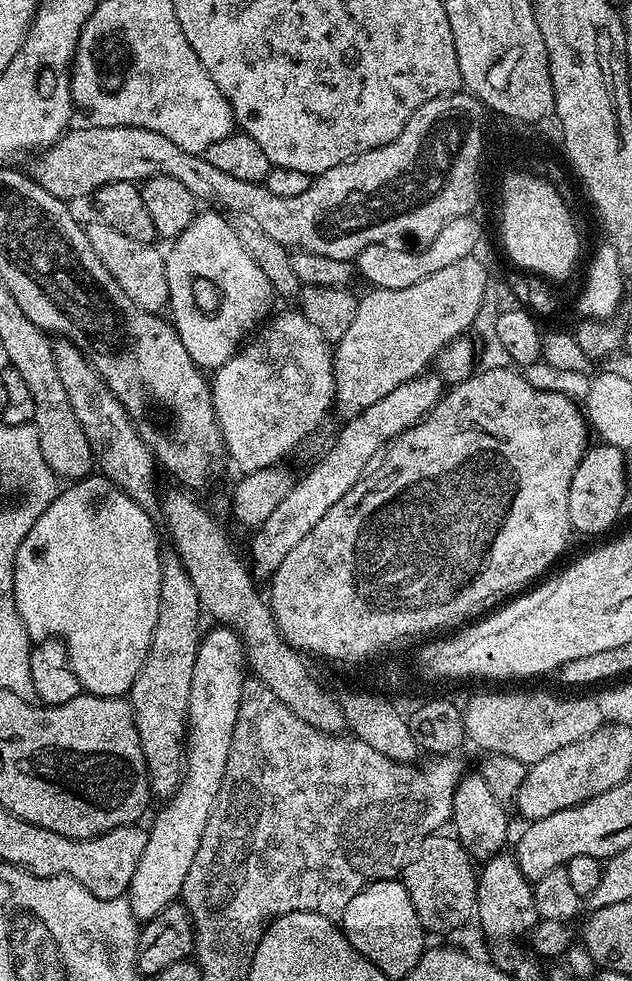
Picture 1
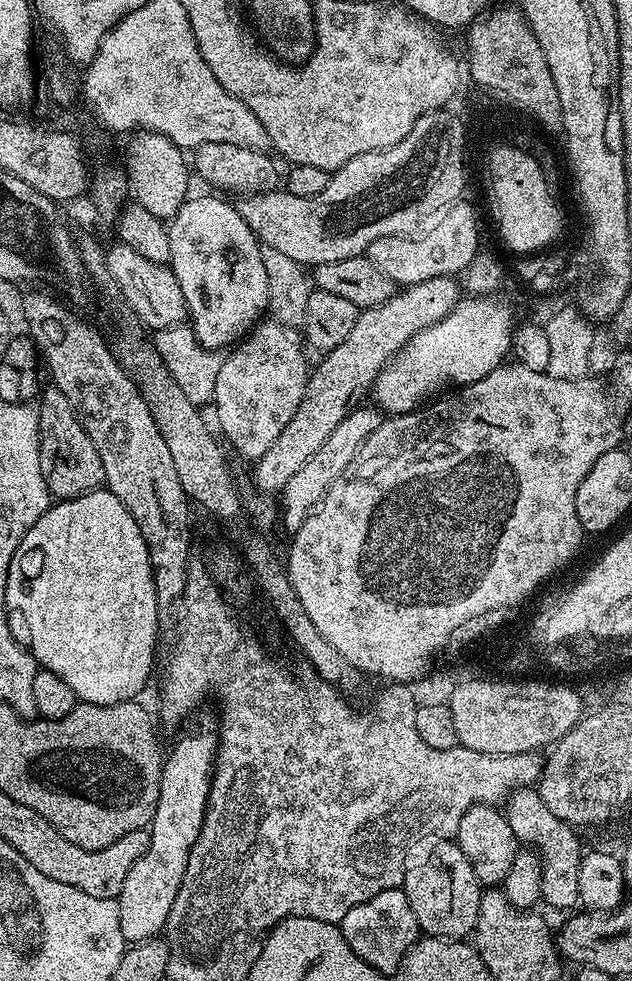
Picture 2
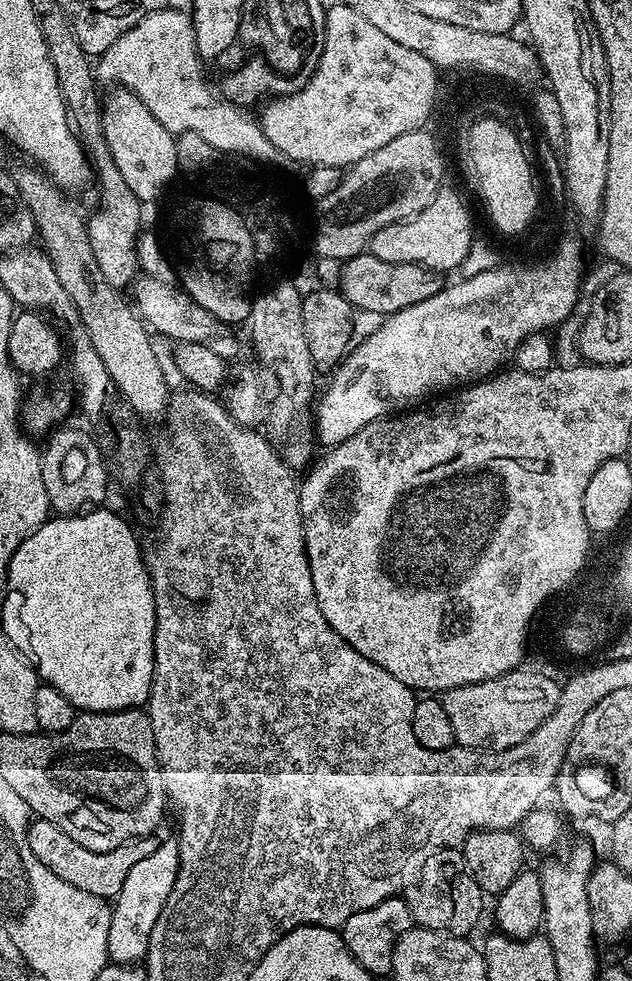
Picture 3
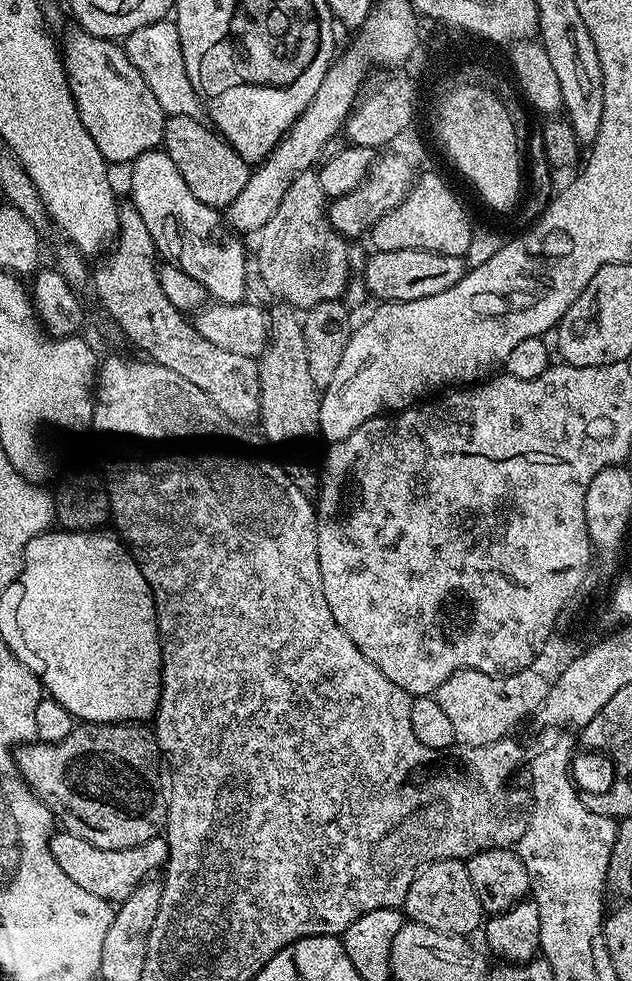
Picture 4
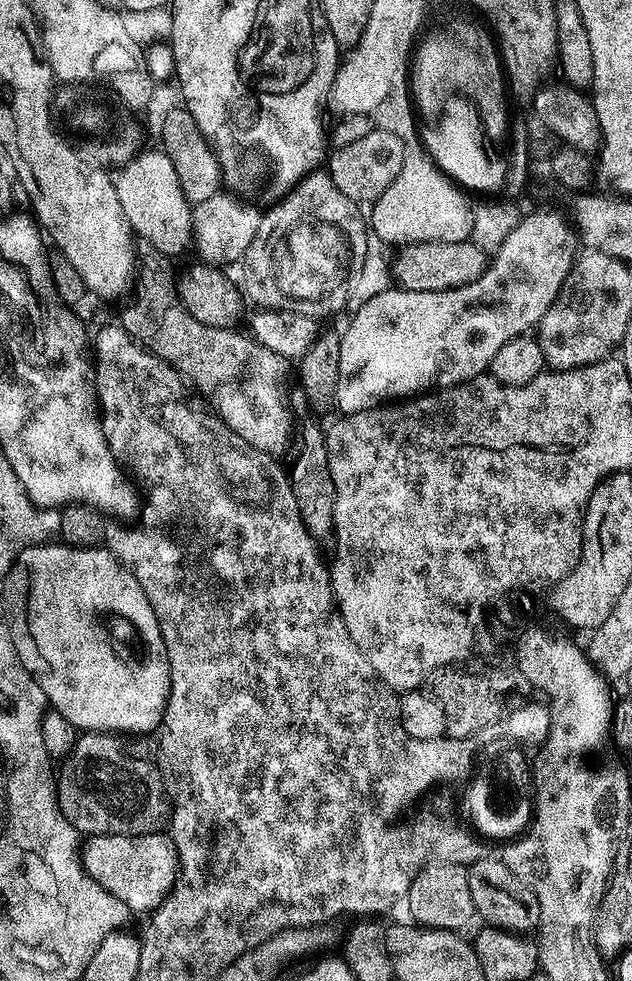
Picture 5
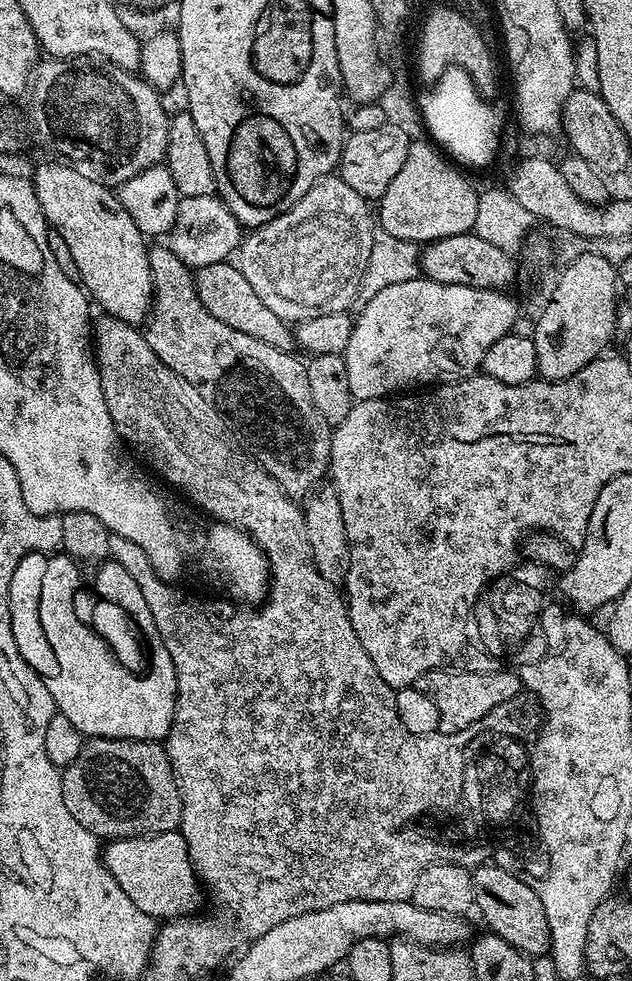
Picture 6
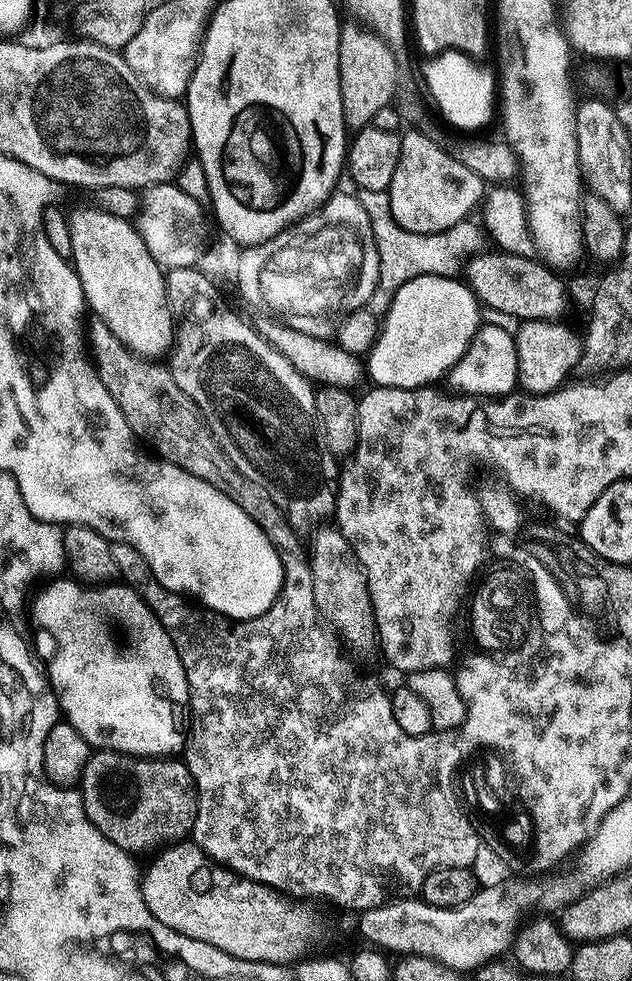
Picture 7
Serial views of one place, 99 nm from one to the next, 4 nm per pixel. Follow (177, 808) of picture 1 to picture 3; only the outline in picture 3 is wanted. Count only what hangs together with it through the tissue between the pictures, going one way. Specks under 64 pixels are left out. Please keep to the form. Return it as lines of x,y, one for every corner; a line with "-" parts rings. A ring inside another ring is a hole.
161,839
154,854
150,854
150,858
142,858
142,862
136,863
130,874
126,874
126,882
122,882
122,890
114,897
111,905
112,917
108,935
108,958
111,963
140,964
147,957
154,922
158,922
158,914
162,914
166,898
170,898
170,890
174,890
179,865
179,843
175,839

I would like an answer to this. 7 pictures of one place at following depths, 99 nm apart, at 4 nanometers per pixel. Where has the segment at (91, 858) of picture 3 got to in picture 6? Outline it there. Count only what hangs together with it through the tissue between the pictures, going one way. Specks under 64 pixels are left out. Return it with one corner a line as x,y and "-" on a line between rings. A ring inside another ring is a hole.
180,831
156,832
153,836
135,836
125,840
113,840
103,849
102,859
108,867
108,873
116,879
118,886
122,886
126,898
130,898
130,902
135,908
150,914
157,921
167,922
201,911
200,903
206,900
206,896
202,891
202,881
196,875
196,867
188,857
186,838

